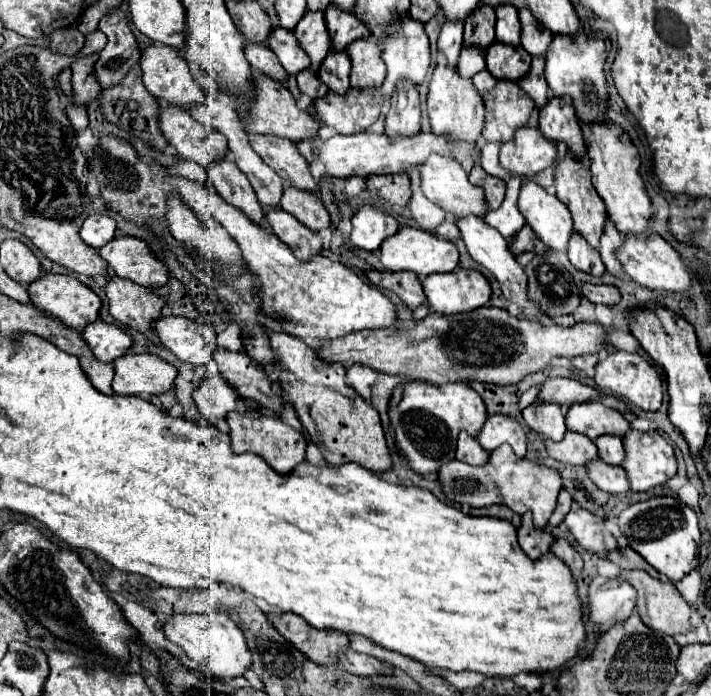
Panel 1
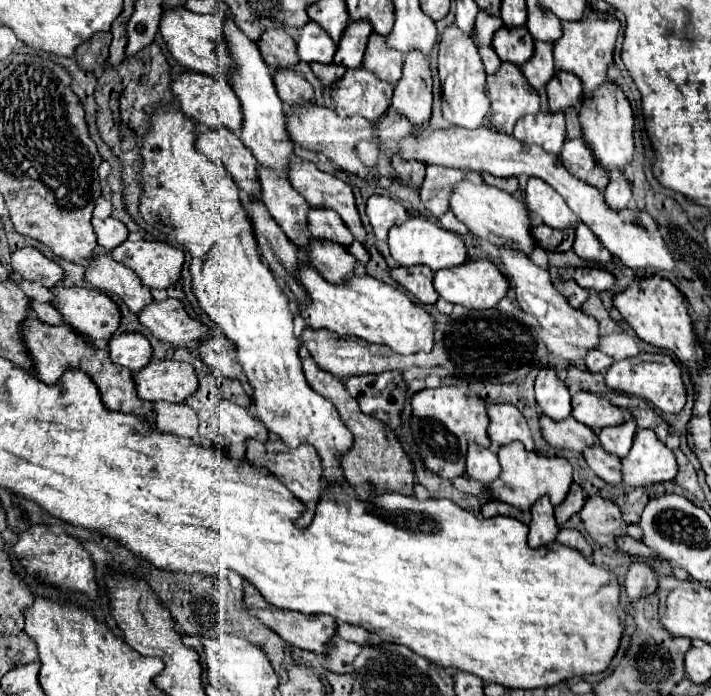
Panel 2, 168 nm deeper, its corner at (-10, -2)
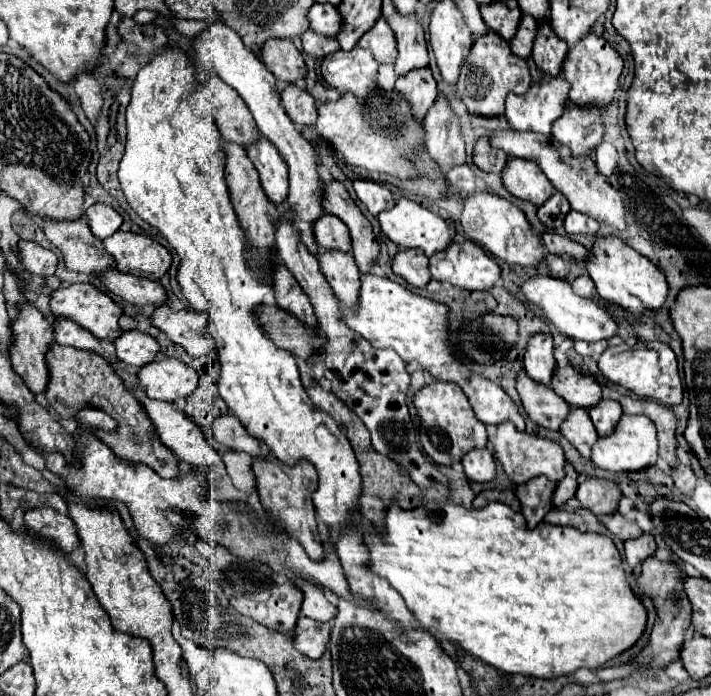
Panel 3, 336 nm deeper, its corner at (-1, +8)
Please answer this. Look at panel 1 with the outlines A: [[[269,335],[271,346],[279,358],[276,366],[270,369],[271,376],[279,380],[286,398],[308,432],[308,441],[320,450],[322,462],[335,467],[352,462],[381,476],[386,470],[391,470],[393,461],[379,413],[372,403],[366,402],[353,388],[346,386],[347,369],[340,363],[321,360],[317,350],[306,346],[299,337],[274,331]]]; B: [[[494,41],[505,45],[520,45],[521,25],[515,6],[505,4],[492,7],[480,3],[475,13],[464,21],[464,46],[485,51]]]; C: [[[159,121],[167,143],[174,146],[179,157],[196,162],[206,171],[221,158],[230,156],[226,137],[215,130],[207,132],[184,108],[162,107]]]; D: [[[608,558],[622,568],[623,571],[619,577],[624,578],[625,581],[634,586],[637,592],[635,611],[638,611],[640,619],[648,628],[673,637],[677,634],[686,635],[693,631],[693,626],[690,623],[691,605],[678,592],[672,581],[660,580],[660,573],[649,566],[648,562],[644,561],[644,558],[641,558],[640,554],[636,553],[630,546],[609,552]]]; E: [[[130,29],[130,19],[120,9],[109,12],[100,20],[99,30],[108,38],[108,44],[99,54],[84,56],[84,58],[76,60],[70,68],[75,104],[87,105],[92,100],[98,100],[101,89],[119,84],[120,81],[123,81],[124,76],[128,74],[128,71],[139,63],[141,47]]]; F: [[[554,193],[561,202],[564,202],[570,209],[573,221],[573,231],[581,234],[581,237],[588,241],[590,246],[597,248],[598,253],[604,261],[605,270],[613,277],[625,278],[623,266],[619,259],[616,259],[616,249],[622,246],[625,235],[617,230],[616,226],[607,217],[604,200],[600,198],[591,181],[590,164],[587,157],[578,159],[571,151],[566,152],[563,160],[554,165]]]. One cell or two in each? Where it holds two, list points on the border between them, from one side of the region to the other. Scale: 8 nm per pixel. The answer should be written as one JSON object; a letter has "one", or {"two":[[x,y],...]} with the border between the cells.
{"A":"one","B":{"two":[[495,7],[495,24],[495,40]]},"C":"one","D":{"two":[[623,570],[626,568],[640,568],[659,579]]},"E":{"two":[[99,54],[98,59],[92,66],[92,72],[101,88]]},"F":{"two":[[607,217],[599,237],[597,249]]}}

